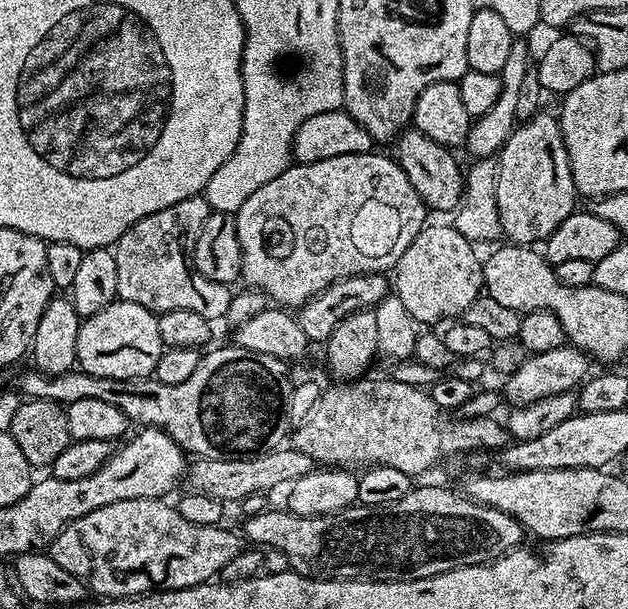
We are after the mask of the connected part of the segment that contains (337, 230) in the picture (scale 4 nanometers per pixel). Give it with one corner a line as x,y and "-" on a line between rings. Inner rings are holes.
371,150
364,154
340,154
340,158
324,158
324,162
307,164
294,162
276,178
272,178
272,182
260,186
260,190
256,190
256,194
252,194
252,198
248,198
248,202
244,202
244,206
240,206
240,210
234,216
236,234
242,243
241,279
247,280
250,283
247,285
251,289
263,292
275,305
287,310
297,310
316,294
324,291
329,284
335,284
337,280
343,280
349,276
363,276
369,272
389,273
400,262
404,250
412,246
416,234
420,234
420,230
426,227
428,209
426,203
420,198
420,194
416,194
416,186
408,182
408,174
404,174
397,160
389,155
386,156
381,156
378,150

